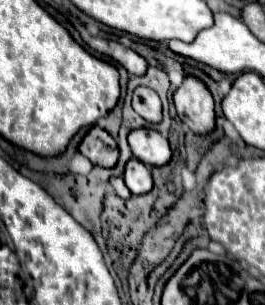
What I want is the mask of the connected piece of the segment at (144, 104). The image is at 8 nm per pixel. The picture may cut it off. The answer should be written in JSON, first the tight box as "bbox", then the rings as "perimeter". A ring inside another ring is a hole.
{"bbox":[133,86,161,122],"perimeter":[[[139,86],[133,92],[133,110],[147,122],[161,122],[161,100],[155,90]]]}

